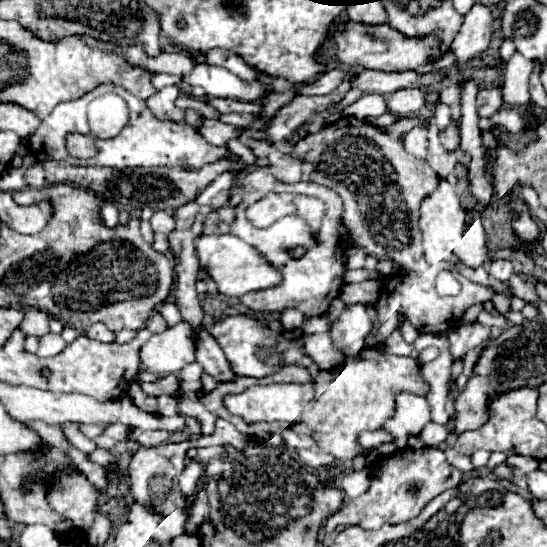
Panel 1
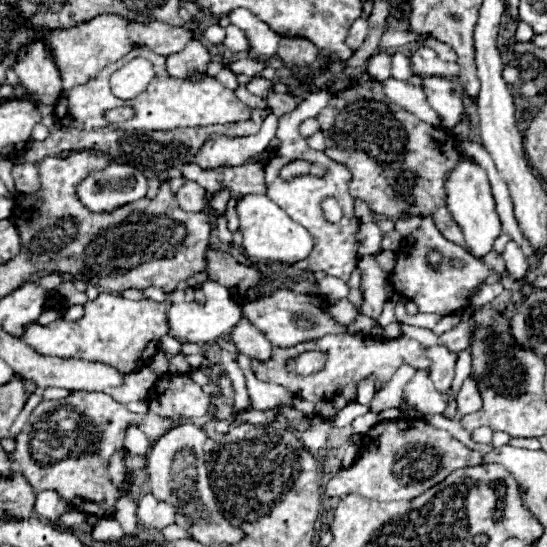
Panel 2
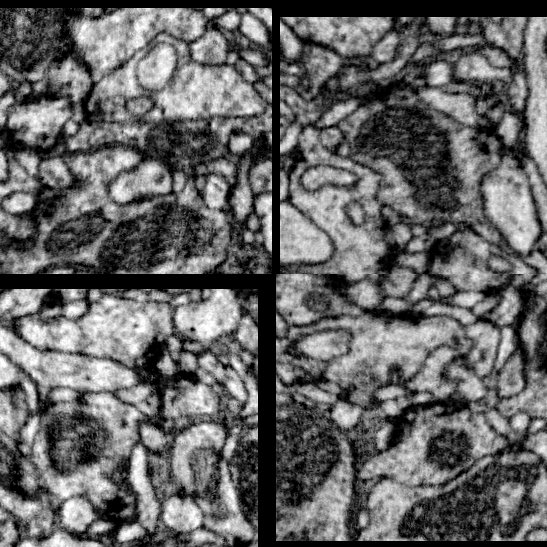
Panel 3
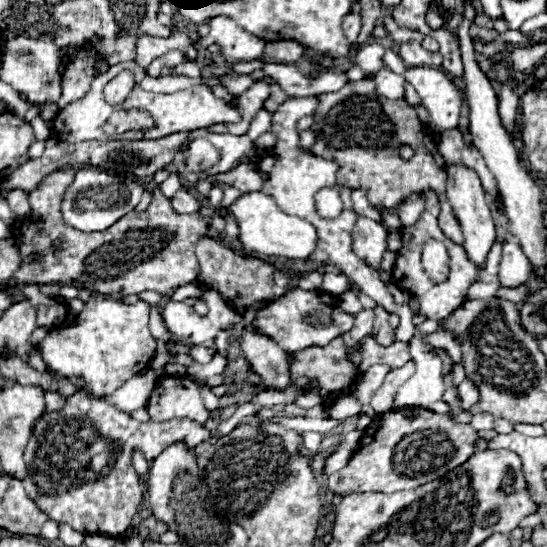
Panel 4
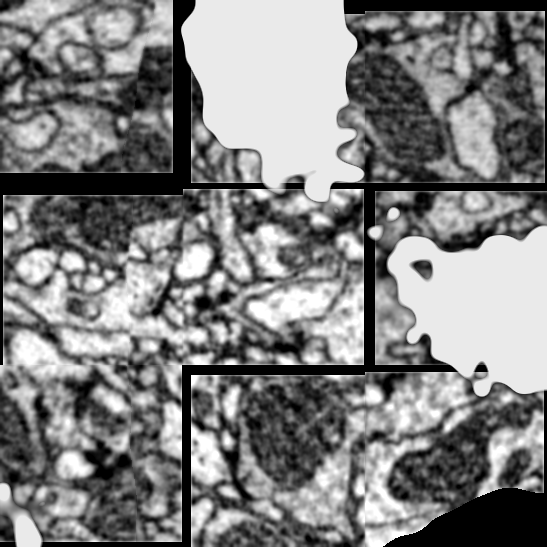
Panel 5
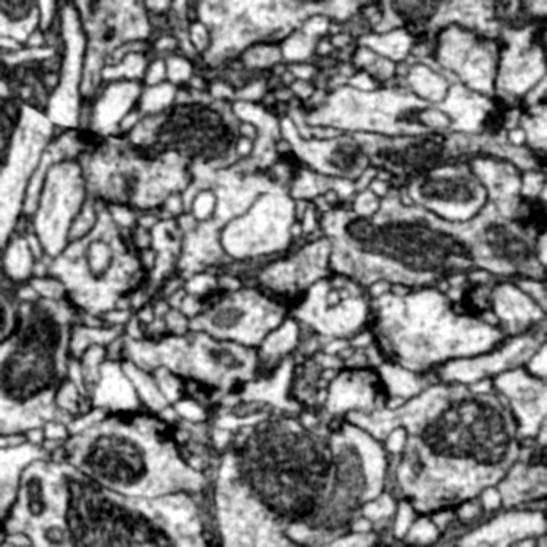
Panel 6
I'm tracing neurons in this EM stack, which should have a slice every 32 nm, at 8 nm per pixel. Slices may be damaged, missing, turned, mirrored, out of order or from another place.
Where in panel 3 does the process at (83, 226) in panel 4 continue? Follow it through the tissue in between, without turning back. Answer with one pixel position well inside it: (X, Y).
(151, 178)

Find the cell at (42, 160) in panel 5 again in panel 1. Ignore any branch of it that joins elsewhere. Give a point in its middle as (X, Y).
(47, 271)

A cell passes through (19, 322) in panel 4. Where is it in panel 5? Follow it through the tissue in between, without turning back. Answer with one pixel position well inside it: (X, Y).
(33, 268)

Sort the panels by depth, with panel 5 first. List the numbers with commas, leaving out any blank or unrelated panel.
5, 1, 3, 2, 6, 4

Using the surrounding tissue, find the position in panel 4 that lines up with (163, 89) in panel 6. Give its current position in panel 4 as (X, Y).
(386, 78)

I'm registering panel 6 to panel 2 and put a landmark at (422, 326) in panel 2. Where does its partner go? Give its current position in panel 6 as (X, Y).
(111, 321)

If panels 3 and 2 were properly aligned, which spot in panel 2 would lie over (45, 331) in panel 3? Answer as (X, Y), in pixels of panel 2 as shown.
(46, 334)

